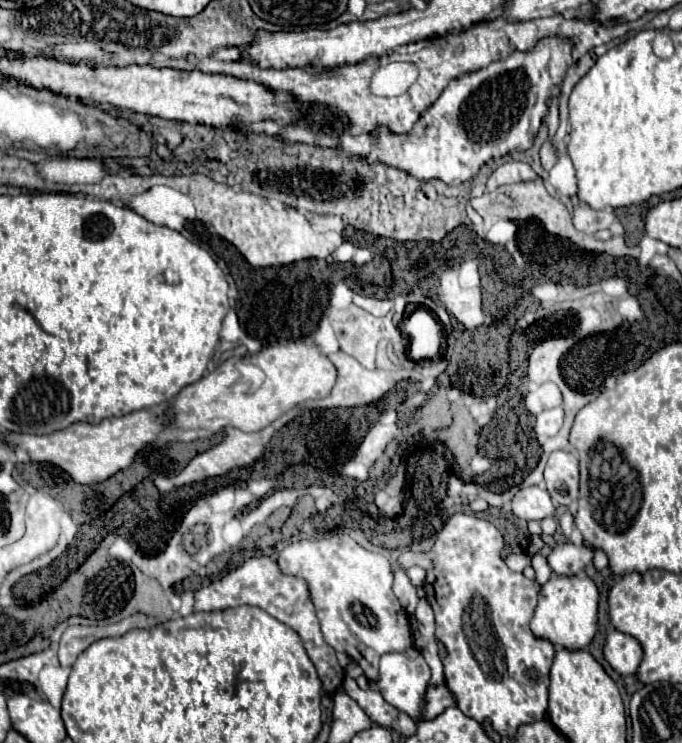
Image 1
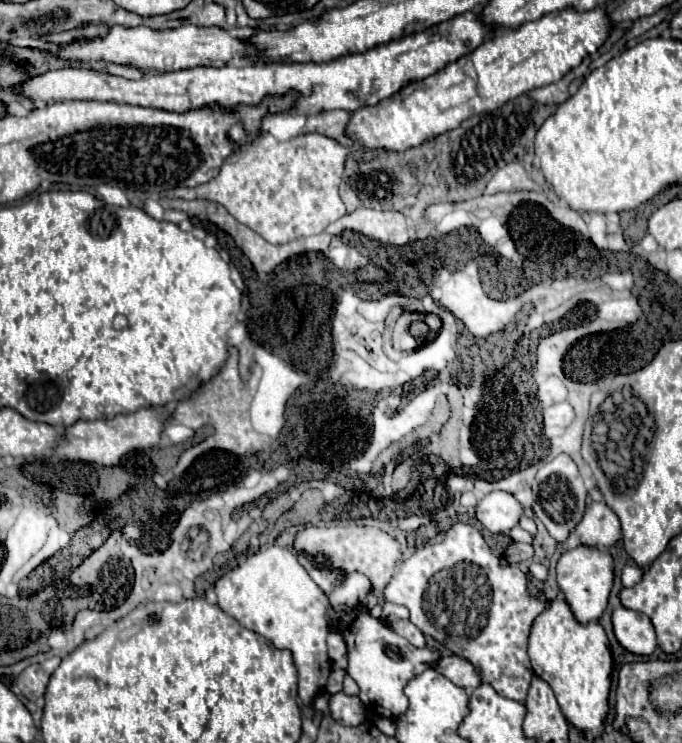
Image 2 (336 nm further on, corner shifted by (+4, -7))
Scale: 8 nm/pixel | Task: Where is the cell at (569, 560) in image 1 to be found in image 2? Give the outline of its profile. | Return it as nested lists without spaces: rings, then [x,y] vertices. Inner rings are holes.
[[[592,503],[582,521],[574,527],[580,545],[586,547],[612,547],[620,539],[620,521],[604,503]]]

